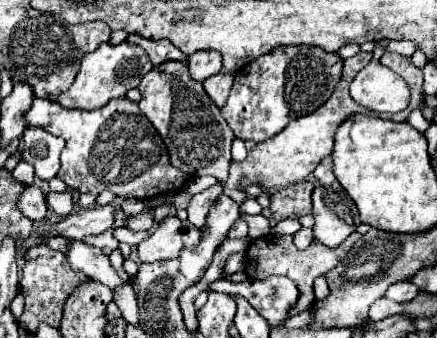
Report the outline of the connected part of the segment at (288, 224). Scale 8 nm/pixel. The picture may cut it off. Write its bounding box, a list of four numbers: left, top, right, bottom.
[272,219,302,235]

